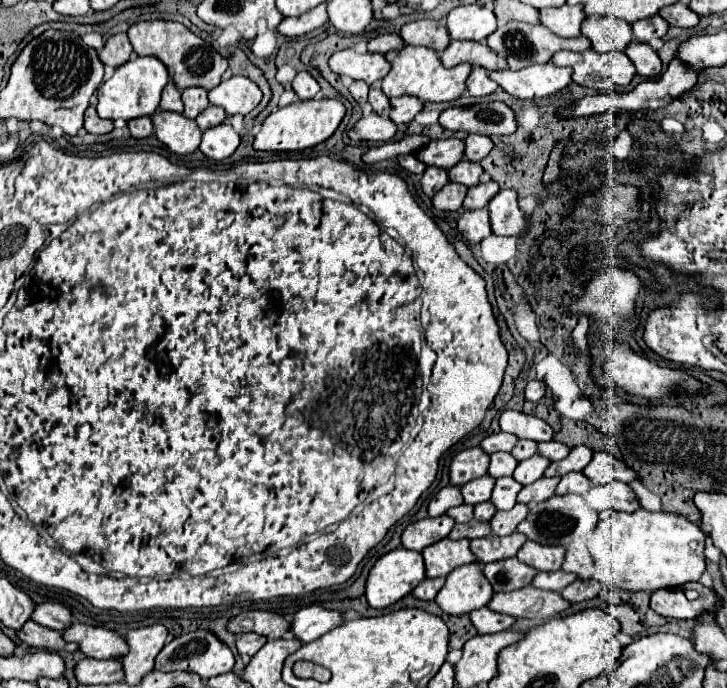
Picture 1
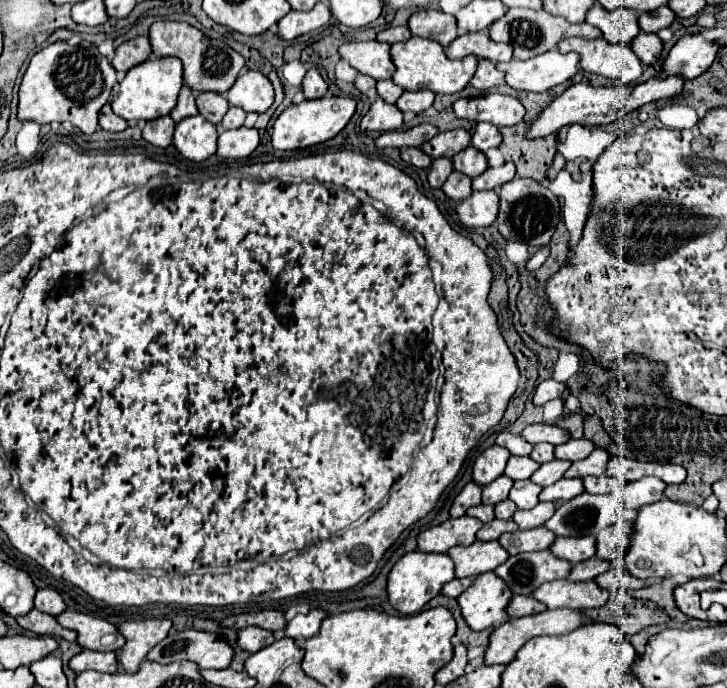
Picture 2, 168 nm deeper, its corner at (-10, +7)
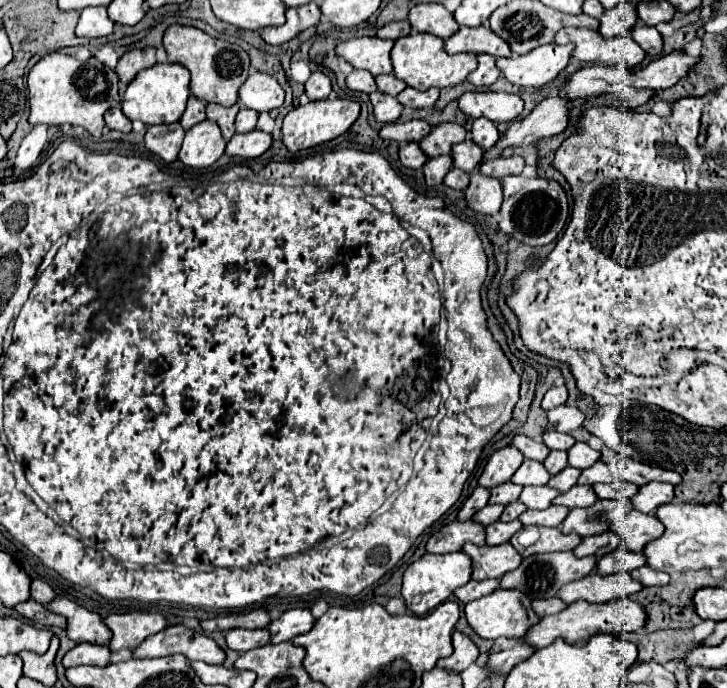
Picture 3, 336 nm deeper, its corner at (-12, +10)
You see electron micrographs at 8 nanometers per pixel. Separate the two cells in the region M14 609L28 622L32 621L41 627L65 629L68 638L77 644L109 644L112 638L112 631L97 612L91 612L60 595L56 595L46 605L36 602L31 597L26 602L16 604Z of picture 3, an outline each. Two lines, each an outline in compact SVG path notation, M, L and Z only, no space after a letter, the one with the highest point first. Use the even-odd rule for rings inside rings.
M56 595L45 605L50 612L62 615L67 621L66 632L74 643L109 644L112 631L106 626L104 619L89 609L79 606L77 602Z
M30 599L26 602L16 604L14 609L18 614L21 614L27 619L27 621L32 621L35 624L41 625L41 627L57 627L60 629L65 629L67 621L60 614L55 612L50 612L45 605L42 605L36 600Z

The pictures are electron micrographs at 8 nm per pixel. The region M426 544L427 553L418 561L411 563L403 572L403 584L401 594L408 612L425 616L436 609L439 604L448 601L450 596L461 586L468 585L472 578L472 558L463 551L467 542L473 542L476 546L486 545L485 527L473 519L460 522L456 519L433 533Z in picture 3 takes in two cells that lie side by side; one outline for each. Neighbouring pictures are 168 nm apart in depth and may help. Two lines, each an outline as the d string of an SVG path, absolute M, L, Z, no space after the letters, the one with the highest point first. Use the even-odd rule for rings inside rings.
M456 519L433 533L426 544L427 553L439 555L463 551L467 542L476 546L486 545L485 527L473 519L460 522Z
M464 551L434 555L424 554L418 561L411 563L403 572L401 594L408 612L425 616L436 609L439 604L448 601L450 596L461 586L468 585L472 578L472 558Z

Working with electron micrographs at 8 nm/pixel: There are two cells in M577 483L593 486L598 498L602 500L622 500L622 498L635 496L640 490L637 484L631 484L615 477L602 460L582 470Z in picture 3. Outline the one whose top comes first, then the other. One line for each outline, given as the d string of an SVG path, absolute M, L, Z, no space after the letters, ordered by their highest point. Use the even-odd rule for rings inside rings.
M598 460L598 462L590 466L590 468L582 470L577 483L579 485L593 486L599 483L613 483L616 481L619 481L619 478L610 472L610 468L606 466L606 463L602 462L602 460Z
M622 480L613 483L595 484L593 488L598 498L602 498L602 500L622 500L622 498L635 496L640 490L637 484Z

